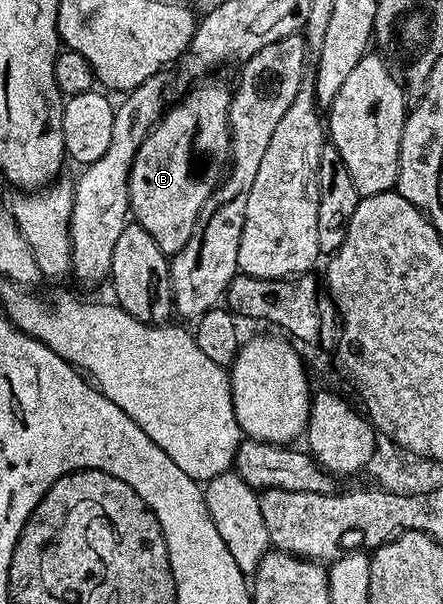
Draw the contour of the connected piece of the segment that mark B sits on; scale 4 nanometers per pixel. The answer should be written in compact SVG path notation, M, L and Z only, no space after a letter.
M206 79L182 102L171 104L140 143L130 172L133 220L156 239L160 251L173 255L188 243L204 203L214 194L224 173L230 147L231 86Z

